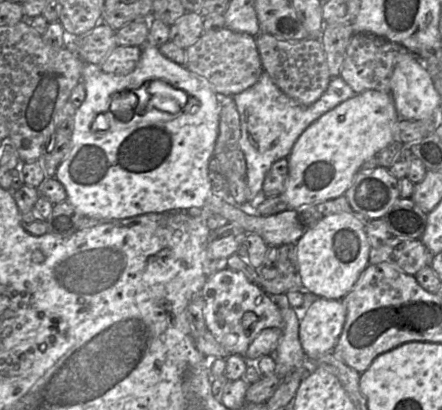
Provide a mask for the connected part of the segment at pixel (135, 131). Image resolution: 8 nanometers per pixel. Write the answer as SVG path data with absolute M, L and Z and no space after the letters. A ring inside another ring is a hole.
M146 42L141 58L133 71L127 74L103 72L99 65L84 64L81 82L86 97L74 116L71 150L56 170L55 178L64 186L69 202L80 214L100 220L121 220L149 214L170 213L189 209L201 209L211 195L209 161L218 136L220 97L208 83L163 56L159 48ZM151 81L161 81L162 88L155 96L172 100L181 110L167 113L154 108L154 96L146 90L146 104L142 112L131 118L118 119L109 111L114 94L141 89L142 94Z

